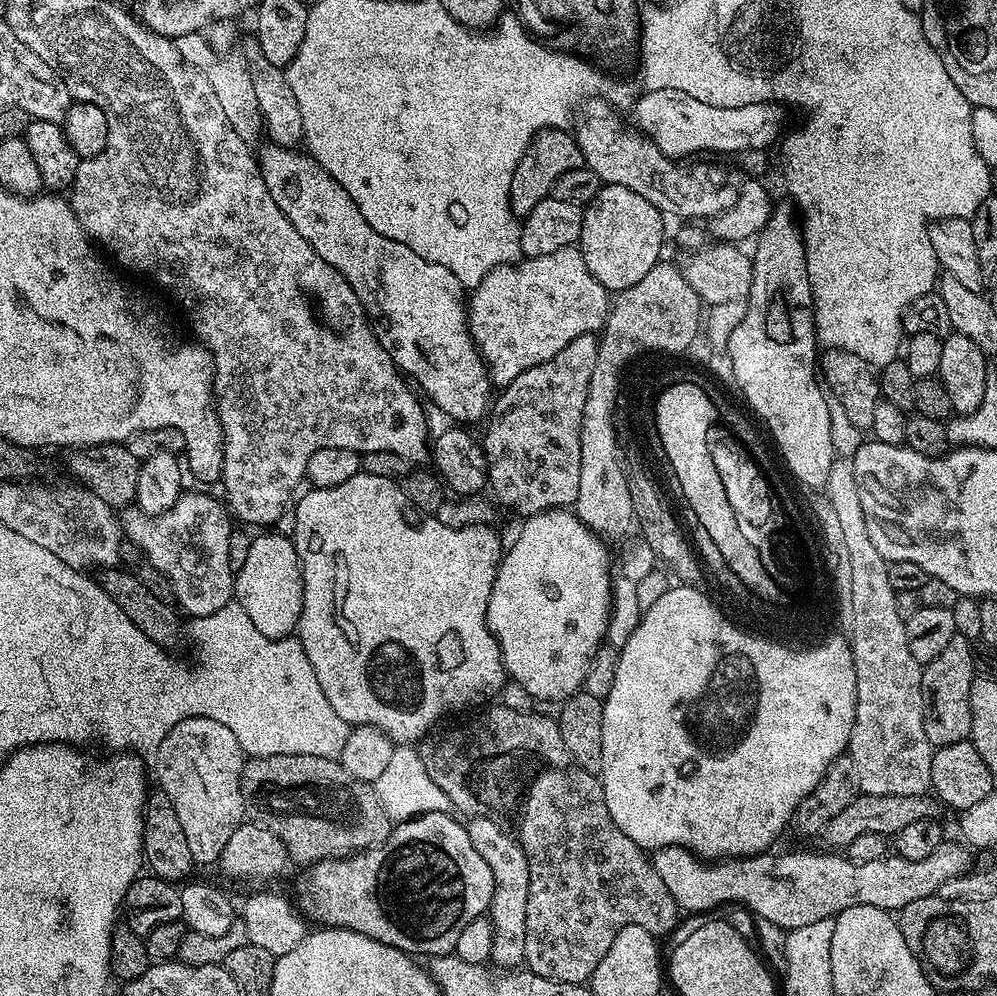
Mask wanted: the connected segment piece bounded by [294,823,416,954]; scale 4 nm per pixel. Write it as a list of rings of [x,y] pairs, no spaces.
[[[397,823],[392,833],[376,848],[365,848],[362,852],[354,852],[351,856],[341,856],[331,860],[318,860],[307,869],[308,872],[296,884],[298,896],[294,898],[299,911],[309,921],[317,920],[317,925],[329,928],[348,928],[363,936],[374,938],[383,944],[394,946],[398,950],[411,954],[416,942],[408,940],[400,930],[396,930],[380,912],[376,896],[374,896],[374,876],[382,862],[382,852],[396,840],[410,834],[408,828]]]

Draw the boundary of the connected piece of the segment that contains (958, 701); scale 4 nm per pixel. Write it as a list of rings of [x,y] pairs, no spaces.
[[[956,635],[940,651],[938,658],[923,665],[920,673],[922,706],[924,707],[924,725],[926,738],[930,738],[933,749],[950,746],[954,742],[969,739],[972,734],[970,718],[970,686],[978,675],[978,668],[972,661],[973,641]]]

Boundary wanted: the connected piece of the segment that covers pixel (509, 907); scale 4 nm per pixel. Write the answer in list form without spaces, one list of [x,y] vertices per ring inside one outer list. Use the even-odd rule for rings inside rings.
[[[474,816],[467,821],[470,842],[482,854],[482,862],[494,874],[494,894],[486,916],[492,923],[493,948],[491,963],[500,970],[516,970],[524,964],[526,946],[526,898],[530,898],[530,866],[522,846],[506,828],[485,816]]]

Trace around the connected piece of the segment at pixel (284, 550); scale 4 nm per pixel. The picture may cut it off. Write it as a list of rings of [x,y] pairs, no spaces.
[[[280,534],[255,535],[242,570],[235,573],[234,596],[245,619],[253,622],[264,637],[270,637],[272,640],[289,637],[297,629],[301,610],[304,608],[304,583],[293,539]]]

